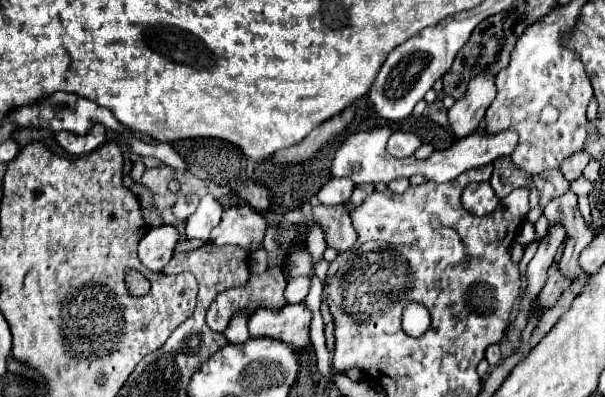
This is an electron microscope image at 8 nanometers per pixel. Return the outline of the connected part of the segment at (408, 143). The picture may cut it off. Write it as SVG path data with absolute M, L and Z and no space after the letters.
M396 131L392 133L392 137L388 139L388 145L386 145L386 151L392 155L392 157L410 157L414 155L414 151L422 145L422 141L414 135L414 133L404 133L404 131Z

